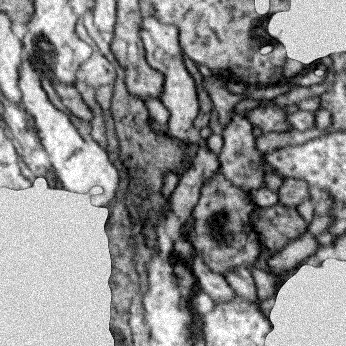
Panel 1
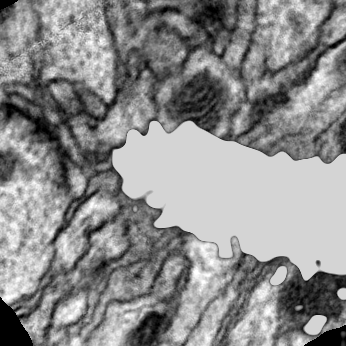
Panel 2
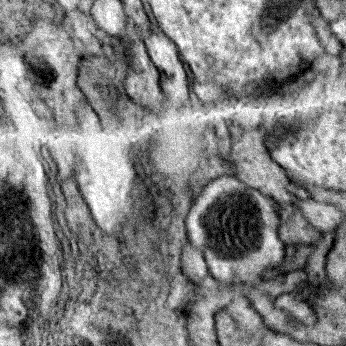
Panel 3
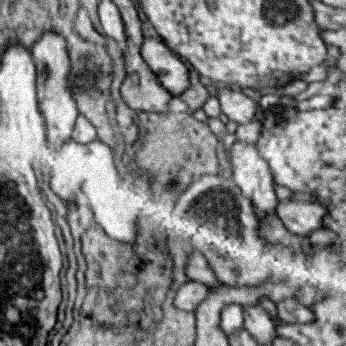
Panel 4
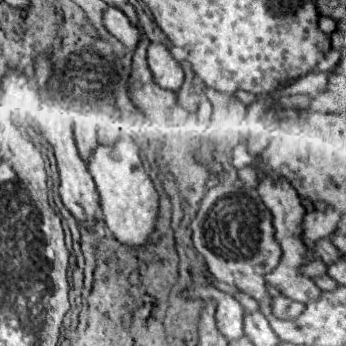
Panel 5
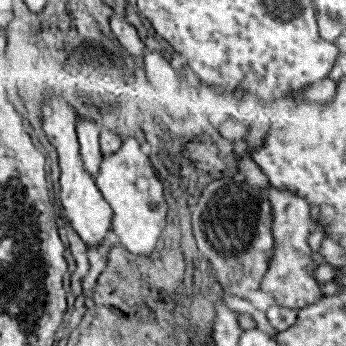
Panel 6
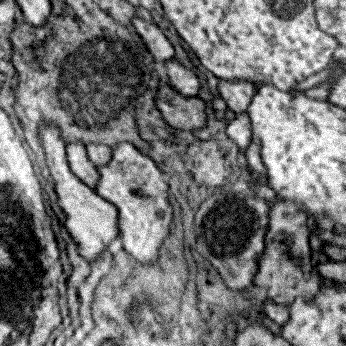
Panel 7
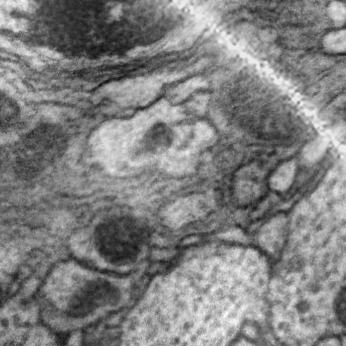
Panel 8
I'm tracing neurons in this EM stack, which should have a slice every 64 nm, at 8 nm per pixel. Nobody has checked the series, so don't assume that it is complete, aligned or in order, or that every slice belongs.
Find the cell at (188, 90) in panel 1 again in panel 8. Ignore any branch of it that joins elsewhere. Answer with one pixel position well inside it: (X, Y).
(282, 179)

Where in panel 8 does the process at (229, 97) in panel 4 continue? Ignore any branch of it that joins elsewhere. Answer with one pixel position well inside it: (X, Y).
(271, 235)

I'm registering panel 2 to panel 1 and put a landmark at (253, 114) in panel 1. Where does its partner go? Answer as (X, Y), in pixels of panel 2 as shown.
(81, 135)

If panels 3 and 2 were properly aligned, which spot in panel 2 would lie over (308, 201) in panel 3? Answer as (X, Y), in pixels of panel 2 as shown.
(138, 51)

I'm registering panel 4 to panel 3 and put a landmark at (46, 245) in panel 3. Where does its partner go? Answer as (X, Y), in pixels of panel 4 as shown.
(45, 250)

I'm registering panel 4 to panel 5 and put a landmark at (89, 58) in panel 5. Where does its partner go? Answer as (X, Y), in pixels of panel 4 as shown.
(92, 56)

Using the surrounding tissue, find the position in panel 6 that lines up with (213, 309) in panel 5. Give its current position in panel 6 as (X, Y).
(209, 318)

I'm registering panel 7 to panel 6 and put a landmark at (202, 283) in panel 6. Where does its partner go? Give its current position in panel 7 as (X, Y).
(199, 282)

